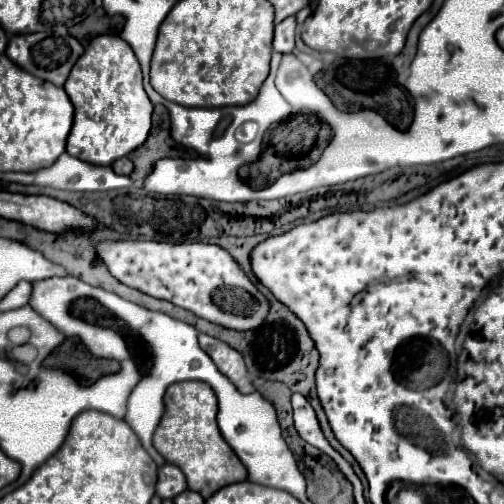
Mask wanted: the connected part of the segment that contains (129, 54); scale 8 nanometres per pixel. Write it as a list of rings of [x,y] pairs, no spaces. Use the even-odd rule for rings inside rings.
[[[108,34],[96,36],[86,48],[86,52],[80,56],[80,60],[74,64],[68,80],[64,82],[64,90],[74,104],[74,124],[66,142],[68,154],[84,162],[98,164],[98,166],[112,166],[118,158],[128,156],[132,150],[144,144],[150,130],[152,102],[142,88],[140,64],[128,42],[124,42],[118,36],[108,36]]]

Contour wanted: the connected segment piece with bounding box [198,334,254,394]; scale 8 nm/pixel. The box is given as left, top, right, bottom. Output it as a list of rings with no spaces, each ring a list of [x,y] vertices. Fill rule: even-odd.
[[[200,334],[198,336],[200,348],[212,358],[212,362],[216,364],[216,368],[230,378],[230,382],[242,392],[242,394],[250,394],[254,392],[254,384],[248,378],[248,370],[244,364],[244,358],[240,356],[238,350],[230,348],[228,344],[224,344],[222,340],[216,340],[208,334]]]

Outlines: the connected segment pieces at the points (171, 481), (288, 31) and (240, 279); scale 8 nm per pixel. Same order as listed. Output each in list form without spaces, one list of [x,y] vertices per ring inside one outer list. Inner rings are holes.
[[[164,464],[158,468],[158,482],[156,482],[156,494],[160,498],[174,498],[180,492],[186,490],[186,478],[182,470],[174,464]]]
[[[290,16],[288,20],[280,22],[274,32],[274,50],[280,54],[288,54],[294,50],[294,36],[296,36],[296,18]]]
[[[102,242],[98,258],[114,278],[152,298],[168,300],[212,324],[246,332],[254,330],[270,314],[268,298],[250,282],[242,266],[220,246],[214,244],[168,244],[168,242]]]

